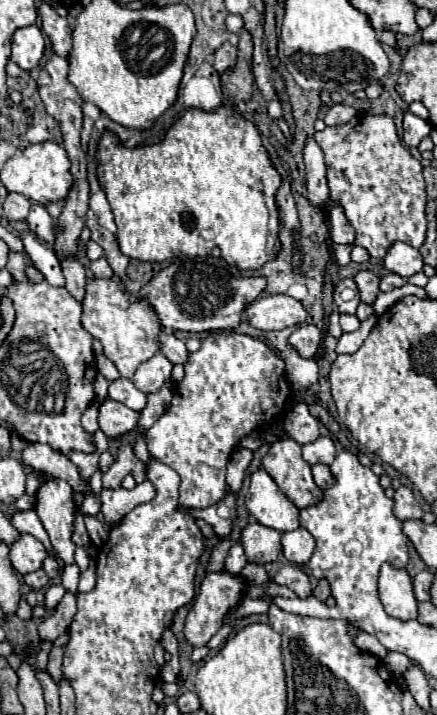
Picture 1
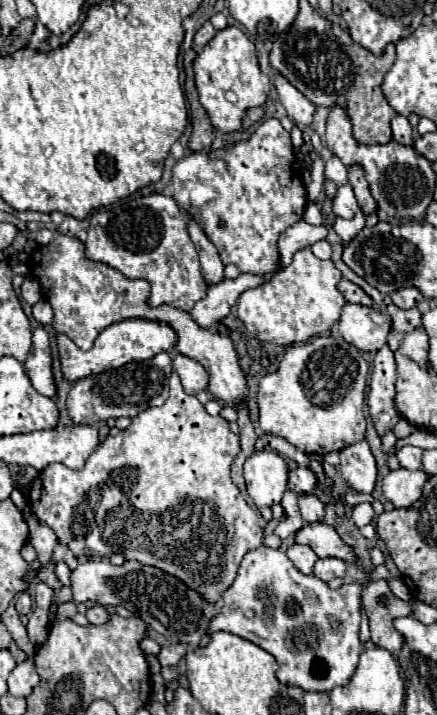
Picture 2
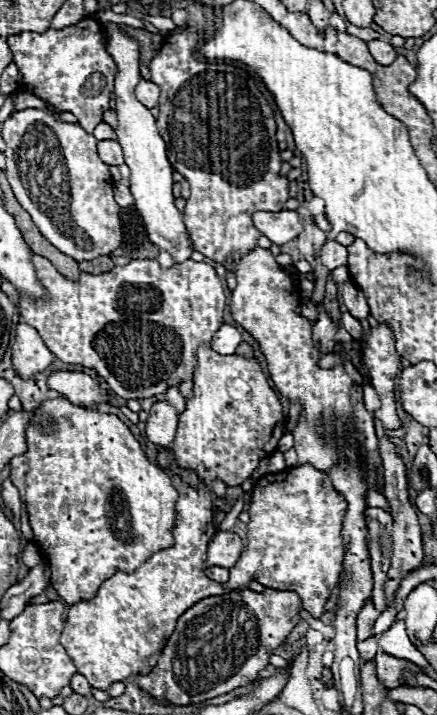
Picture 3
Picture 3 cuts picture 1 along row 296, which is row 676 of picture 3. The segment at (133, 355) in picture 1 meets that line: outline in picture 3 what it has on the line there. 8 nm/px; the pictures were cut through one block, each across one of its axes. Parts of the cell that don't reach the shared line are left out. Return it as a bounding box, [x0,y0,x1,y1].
[60,476,230,690]

